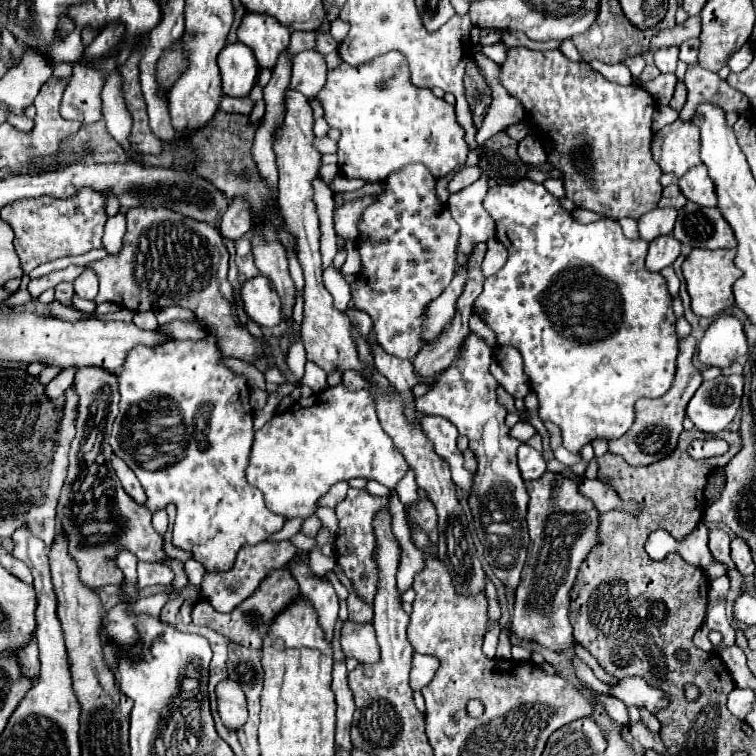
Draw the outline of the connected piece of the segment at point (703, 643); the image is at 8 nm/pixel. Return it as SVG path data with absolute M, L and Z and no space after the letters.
M702 625L702 627L696 631L694 643L696 643L696 647L700 647L700 649L706 651L706 653L714 653L714 651L716 651L714 645L710 643L710 639L708 639L708 629L706 629L706 625Z

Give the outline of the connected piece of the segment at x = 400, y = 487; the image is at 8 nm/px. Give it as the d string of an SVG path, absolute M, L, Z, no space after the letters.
M410 469L410 471L404 475L404 479L396 485L396 493L398 493L398 497L400 497L400 501L404 503L406 509L408 509L410 505L418 503L418 483L416 483L416 479L414 479L414 471L412 471L412 469Z

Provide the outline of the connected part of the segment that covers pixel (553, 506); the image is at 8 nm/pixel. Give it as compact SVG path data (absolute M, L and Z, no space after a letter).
M546 471L540 479L526 481L526 489L530 495L526 515L530 547L522 581L516 589L518 603L514 605L510 633L524 641L536 641L552 651L560 651L572 659L574 639L572 625L568 621L568 593L574 577L578 575L578 565L586 559L586 553L596 543L594 533L598 531L600 513L594 511L594 505L590 505L590 501L578 493L578 485L560 473Z

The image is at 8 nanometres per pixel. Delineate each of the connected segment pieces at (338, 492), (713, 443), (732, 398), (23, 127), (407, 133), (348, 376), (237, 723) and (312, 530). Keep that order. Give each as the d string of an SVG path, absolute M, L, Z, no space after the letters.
M346 481L336 483L334 487L330 487L330 491L326 495L322 495L318 499L318 507L330 507L330 509L334 509L346 497L346 491L348 491L348 483Z
M719 438L694 440L690 443L690 447L688 447L688 453L690 453L690 457L694 459L704 459L723 455L728 450L728 443Z
M724 375L704 381L686 407L686 417L704 433L718 433L734 419L742 399L742 377Z
M8 115L7 117L8 123L14 126L16 129L24 132L28 132L34 126L34 121L25 115L16 116L16 115Z
M390 51L370 63L356 67L340 63L336 69L328 71L326 87L322 93L318 93L316 99L324 109L324 119L328 125L340 129L342 133L342 139L338 141L338 167L340 173L348 179L366 179L368 183L380 183L382 177L388 177L394 169L416 161L424 163L434 173L434 177L444 177L456 165L466 161L468 143L464 141L464 129L456 121L454 107L436 97L430 89L412 85L412 81L404 77L404 67L408 67L406 57L398 51Z
M348 370L343 374L342 383L350 390L356 391L367 387L366 381L356 371Z
M224 679L216 687L218 695L218 713L228 729L238 729L248 721L246 697L240 685L232 679Z
M312 515L312 517L308 517L308 519L304 521L304 525L302 525L302 533L308 535L308 537L316 537L316 533L320 531L320 527L322 527L320 519L318 519L316 515Z

